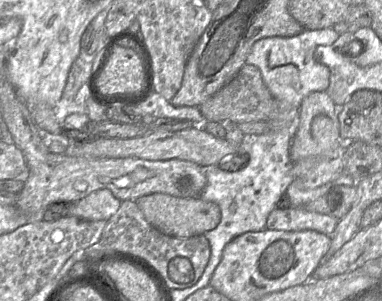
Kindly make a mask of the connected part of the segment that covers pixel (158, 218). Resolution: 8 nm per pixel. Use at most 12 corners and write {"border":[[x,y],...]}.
{"border":[[152,193],[135,200],[160,232],[188,238],[217,227],[217,204]]}

